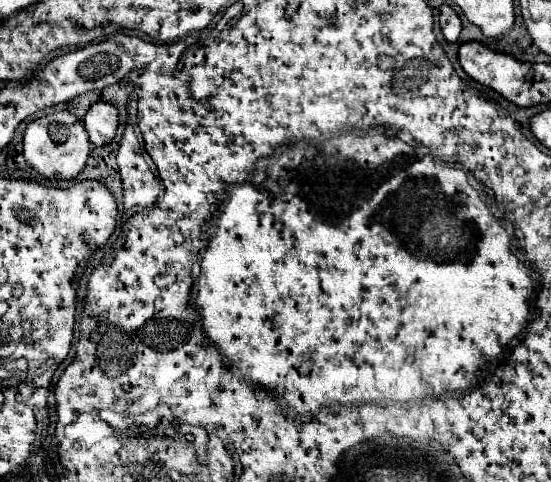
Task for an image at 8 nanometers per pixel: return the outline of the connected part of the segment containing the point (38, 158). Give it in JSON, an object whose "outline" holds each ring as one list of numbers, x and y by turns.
{"outline":[[55,111,41,119,35,119,25,129,23,155,27,165,49,181,73,181,91,153,91,141,83,129,83,123,69,111]]}

